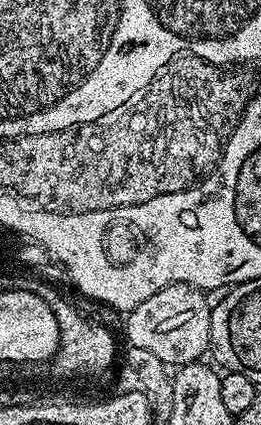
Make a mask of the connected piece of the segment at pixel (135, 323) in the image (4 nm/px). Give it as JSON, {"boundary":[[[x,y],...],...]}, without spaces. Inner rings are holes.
{"boundary":[[[170,284],[167,288],[155,292],[155,296],[147,296],[143,304],[128,311],[126,318],[129,319],[125,322],[126,343],[159,356],[159,360],[163,360],[170,368],[180,368],[188,362],[204,359],[206,357],[204,354],[207,354],[209,350],[209,329],[211,328],[211,316],[209,315],[211,302],[205,298],[208,298],[206,291],[187,284]]]}

